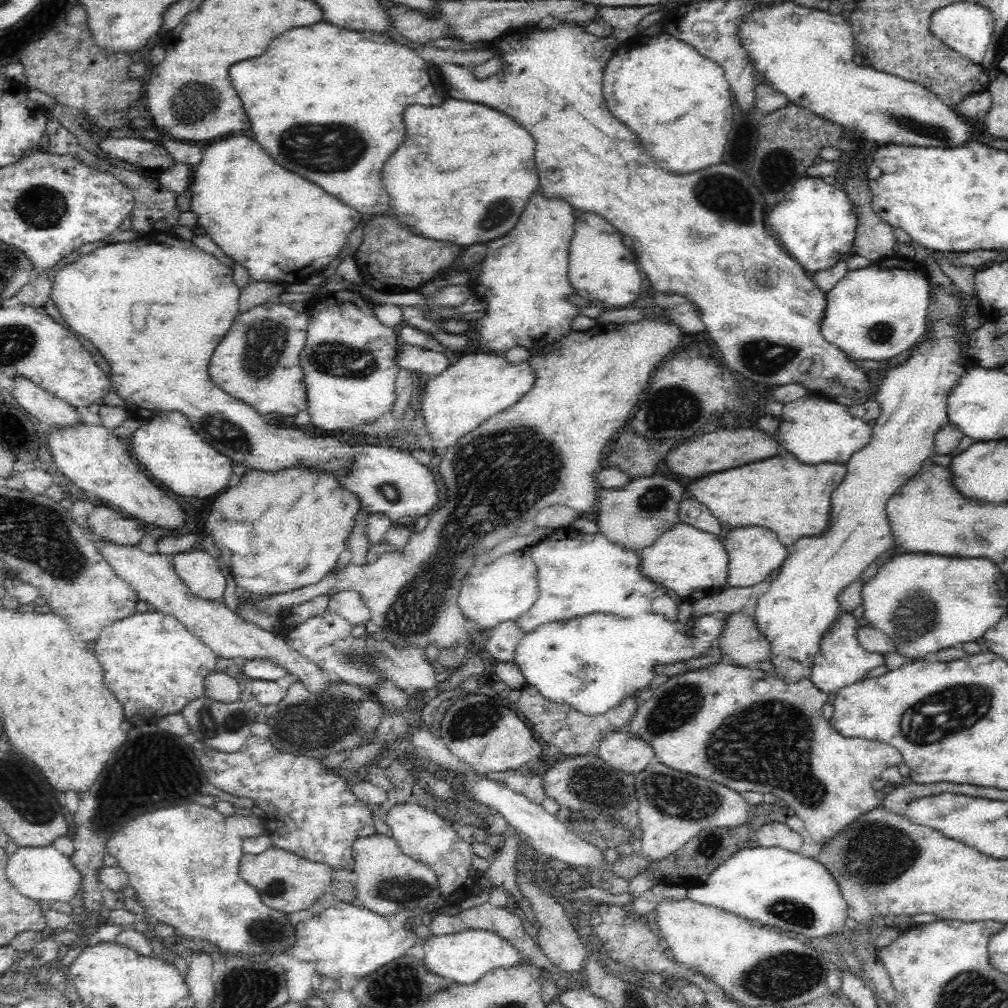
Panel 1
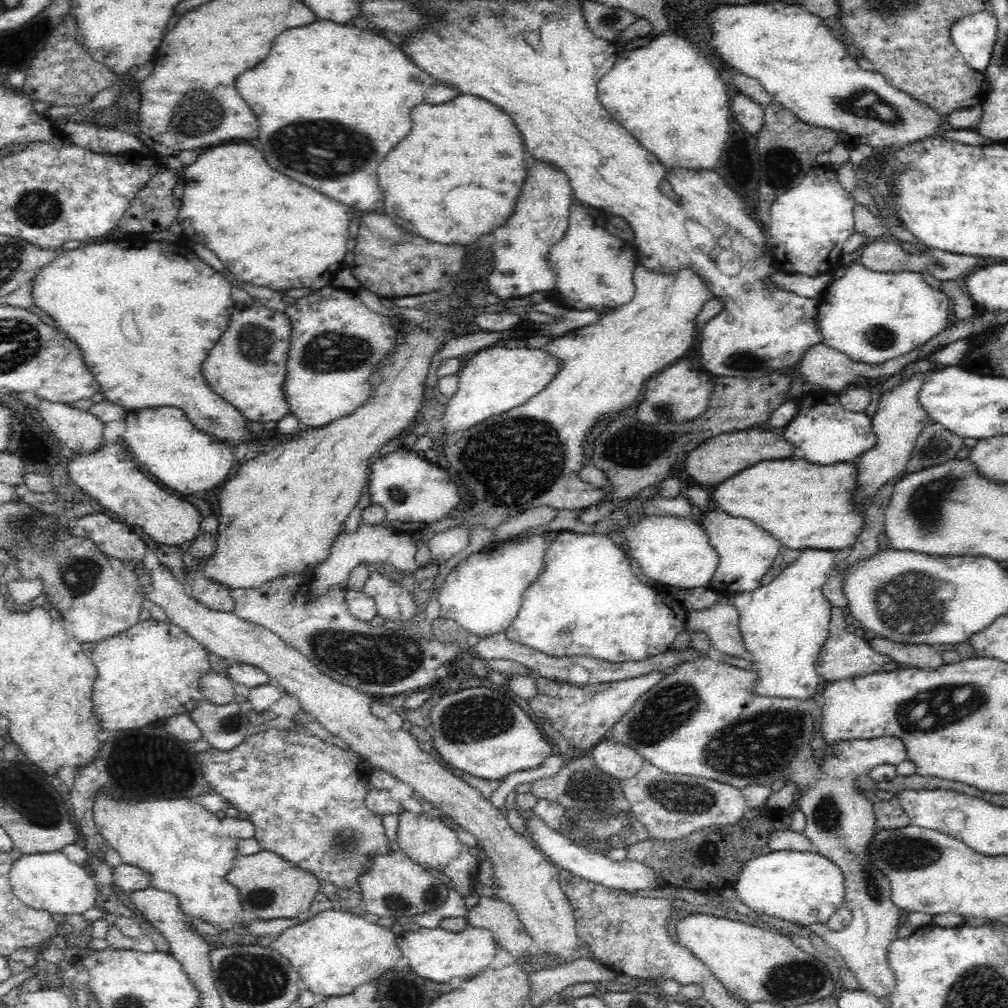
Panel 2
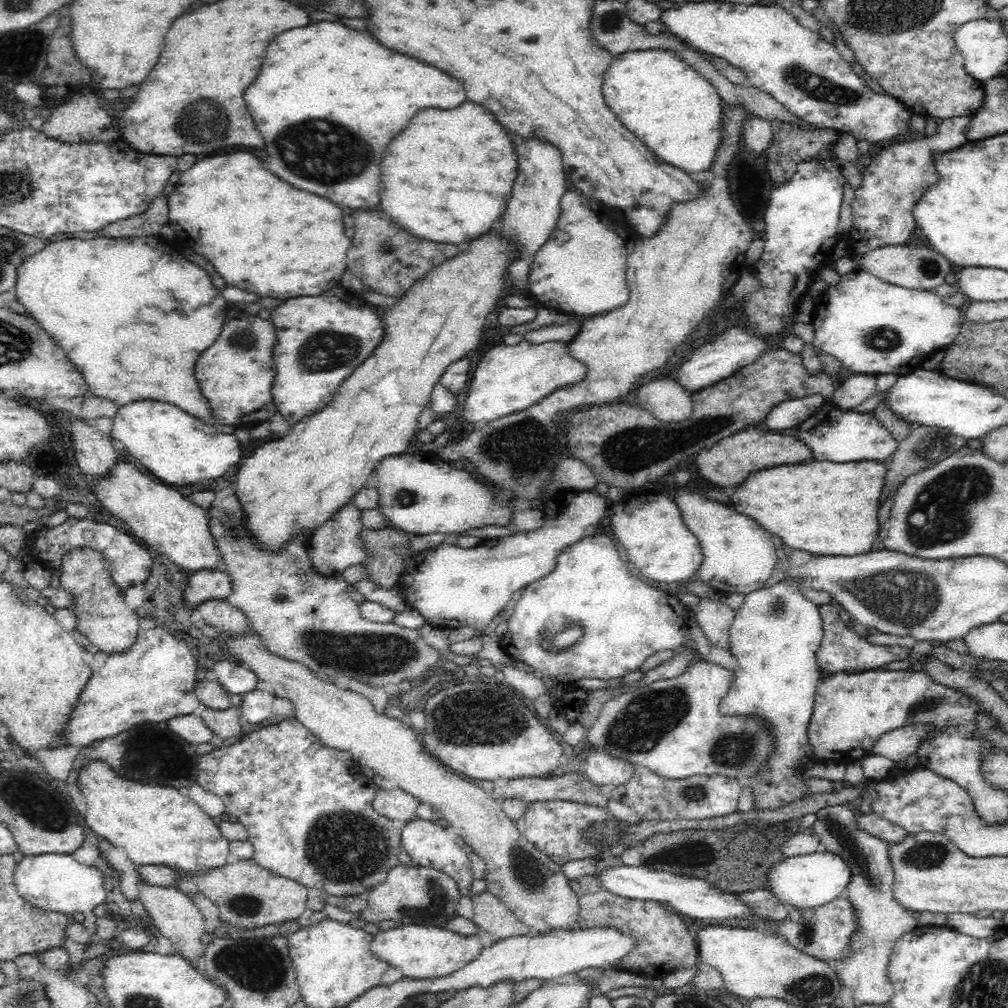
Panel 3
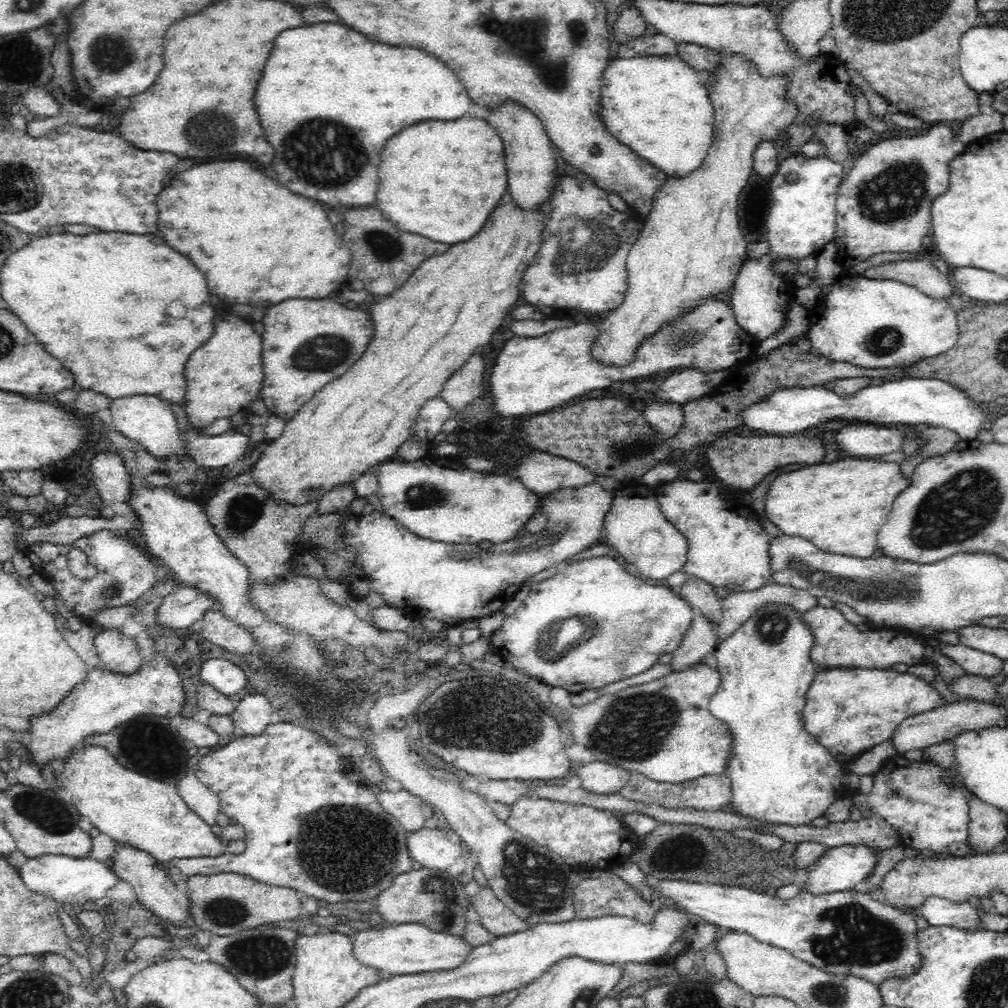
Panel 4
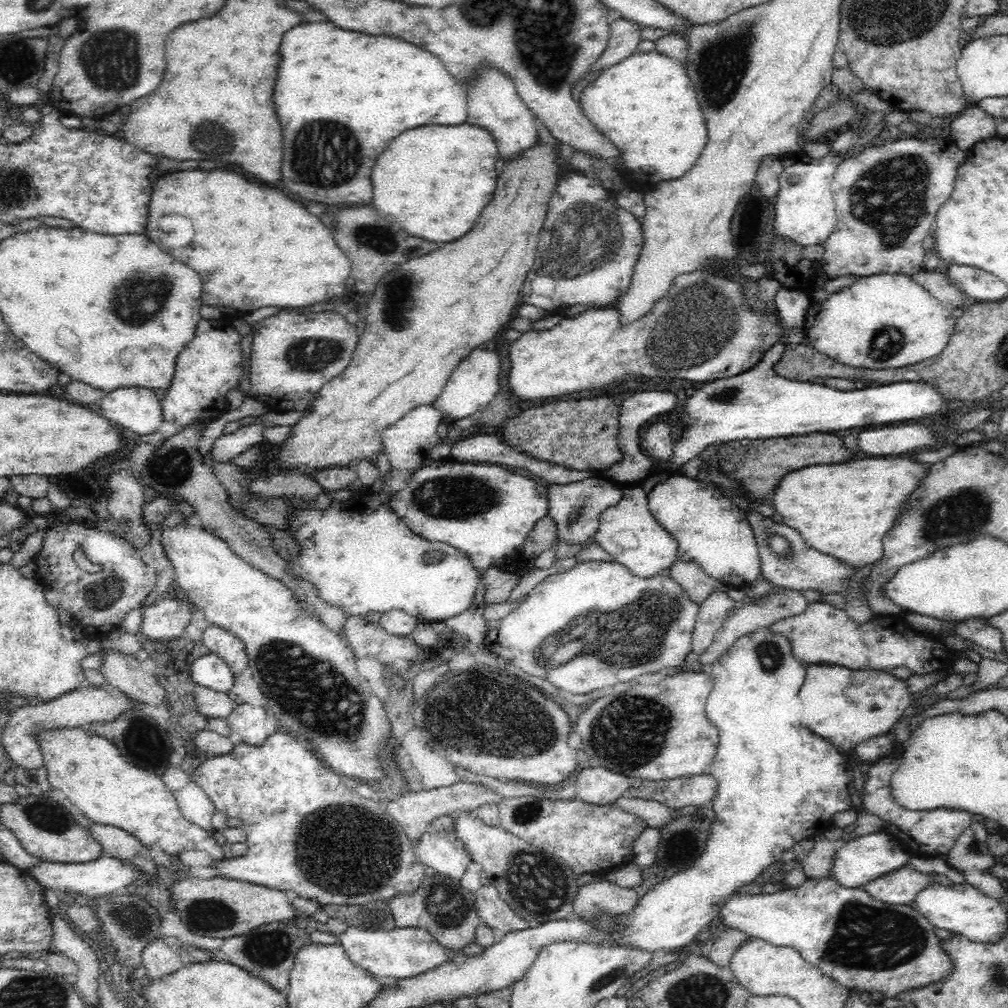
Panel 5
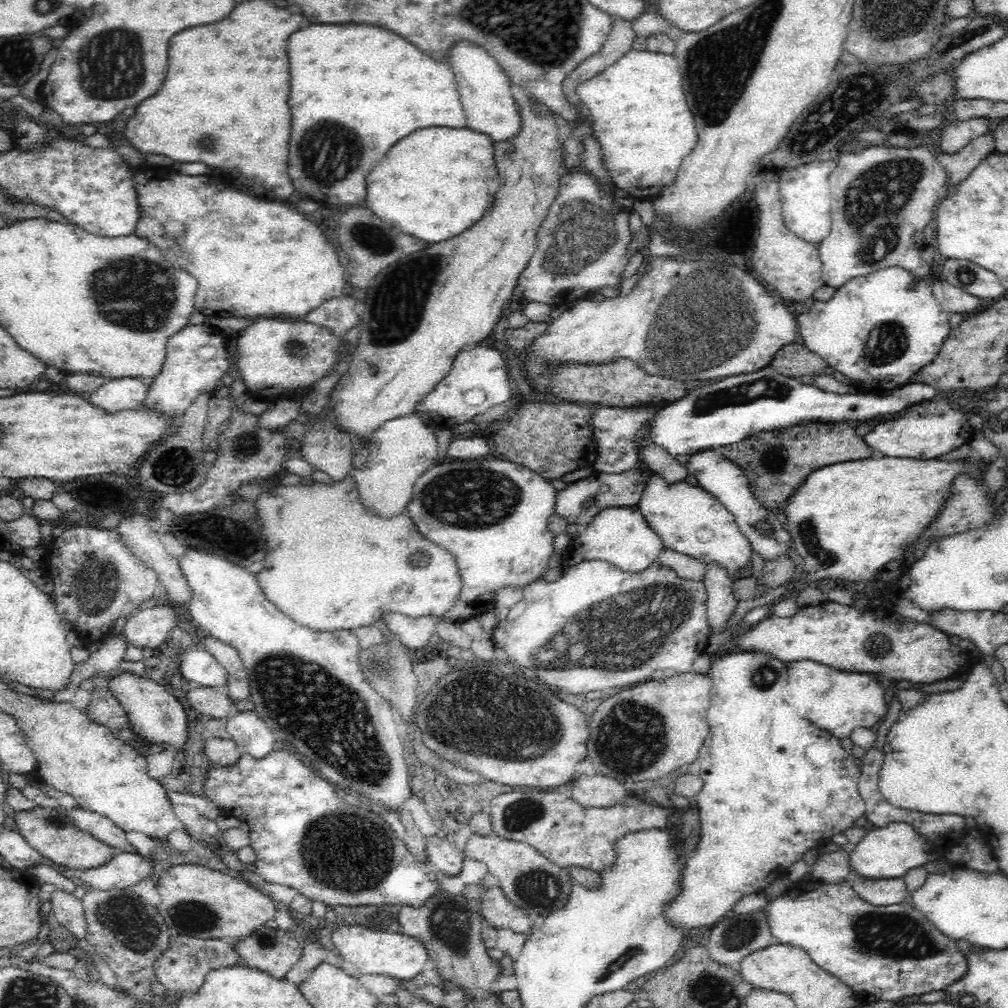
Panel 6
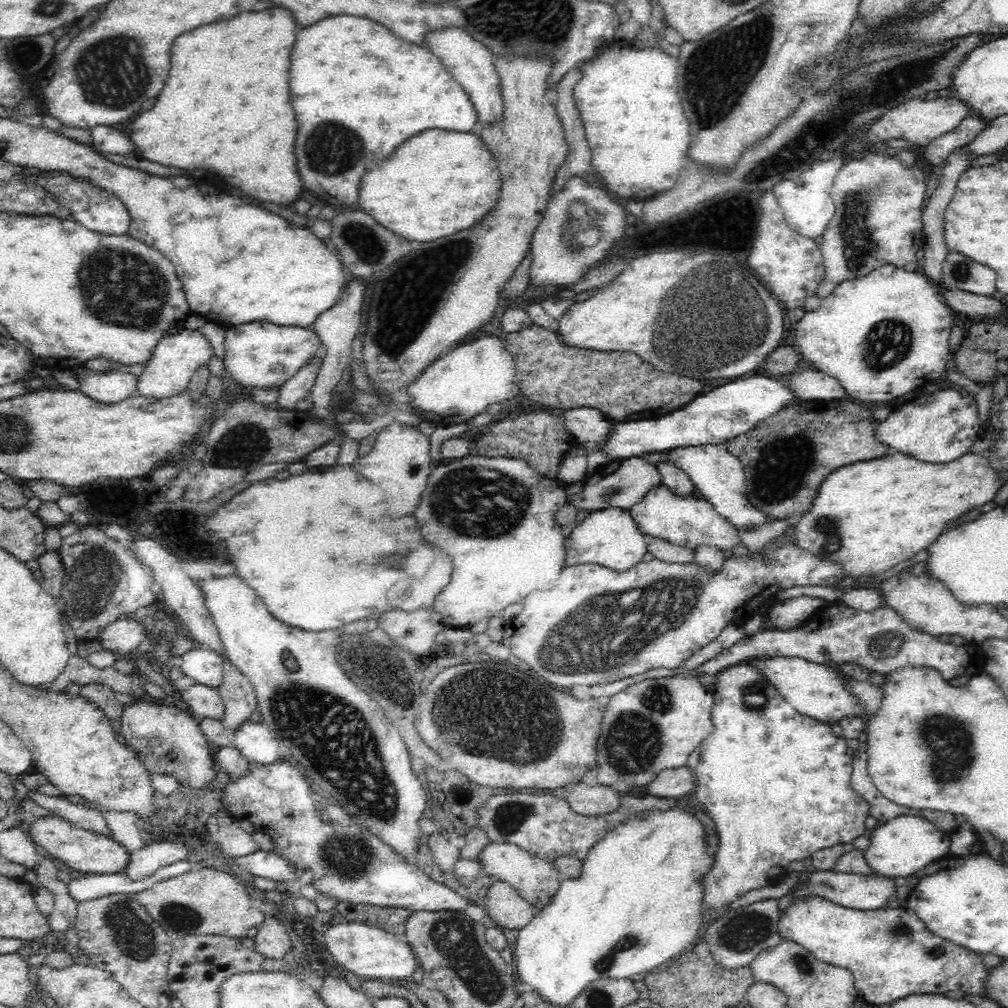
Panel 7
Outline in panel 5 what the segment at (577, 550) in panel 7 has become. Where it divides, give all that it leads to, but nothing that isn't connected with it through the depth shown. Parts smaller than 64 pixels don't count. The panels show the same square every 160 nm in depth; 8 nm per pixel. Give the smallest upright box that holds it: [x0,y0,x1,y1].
[593,485,678,578]

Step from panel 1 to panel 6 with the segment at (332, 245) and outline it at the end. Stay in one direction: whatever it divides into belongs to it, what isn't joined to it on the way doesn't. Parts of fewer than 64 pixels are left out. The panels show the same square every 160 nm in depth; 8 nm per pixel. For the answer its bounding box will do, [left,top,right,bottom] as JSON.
[133,172,347,318]

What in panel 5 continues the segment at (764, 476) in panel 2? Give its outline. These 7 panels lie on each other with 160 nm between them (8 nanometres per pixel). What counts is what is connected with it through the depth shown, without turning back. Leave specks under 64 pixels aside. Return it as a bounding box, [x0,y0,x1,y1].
[774,458,928,569]

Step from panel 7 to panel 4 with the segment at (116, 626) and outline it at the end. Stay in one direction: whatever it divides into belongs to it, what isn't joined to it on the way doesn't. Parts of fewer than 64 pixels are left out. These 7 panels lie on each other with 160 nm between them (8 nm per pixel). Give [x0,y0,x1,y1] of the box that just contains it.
[158,585,215,629]

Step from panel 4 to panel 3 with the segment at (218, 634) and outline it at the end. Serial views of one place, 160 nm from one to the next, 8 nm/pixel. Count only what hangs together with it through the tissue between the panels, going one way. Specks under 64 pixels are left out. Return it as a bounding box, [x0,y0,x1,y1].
[196,599,251,634]

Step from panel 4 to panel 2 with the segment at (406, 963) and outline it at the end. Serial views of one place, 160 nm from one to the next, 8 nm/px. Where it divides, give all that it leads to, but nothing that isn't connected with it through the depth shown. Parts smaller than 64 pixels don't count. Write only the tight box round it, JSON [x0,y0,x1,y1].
[397,925,497,984]

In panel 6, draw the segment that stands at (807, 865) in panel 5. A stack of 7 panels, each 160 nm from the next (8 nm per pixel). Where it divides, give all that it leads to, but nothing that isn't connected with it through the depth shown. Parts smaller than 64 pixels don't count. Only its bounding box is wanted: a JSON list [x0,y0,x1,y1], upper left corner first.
[809,846,851,884]

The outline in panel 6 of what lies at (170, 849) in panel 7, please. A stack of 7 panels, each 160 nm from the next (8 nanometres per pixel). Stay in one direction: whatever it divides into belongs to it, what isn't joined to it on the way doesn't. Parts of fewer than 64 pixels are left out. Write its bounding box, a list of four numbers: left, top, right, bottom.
[80,852,153,890]

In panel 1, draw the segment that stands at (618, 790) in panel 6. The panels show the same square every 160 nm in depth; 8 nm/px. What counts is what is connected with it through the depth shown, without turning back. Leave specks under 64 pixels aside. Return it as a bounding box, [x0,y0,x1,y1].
[597,730,655,774]

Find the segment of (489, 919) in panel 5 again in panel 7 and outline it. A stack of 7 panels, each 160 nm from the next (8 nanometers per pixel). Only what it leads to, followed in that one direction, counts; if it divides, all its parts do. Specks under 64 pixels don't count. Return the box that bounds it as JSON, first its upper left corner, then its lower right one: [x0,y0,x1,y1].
[485,881,538,932]

